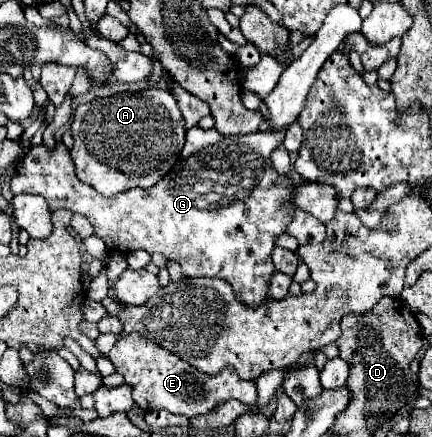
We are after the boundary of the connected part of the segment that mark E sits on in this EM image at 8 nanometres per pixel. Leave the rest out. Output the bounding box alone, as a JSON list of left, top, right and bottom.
[108,335,256,417]

